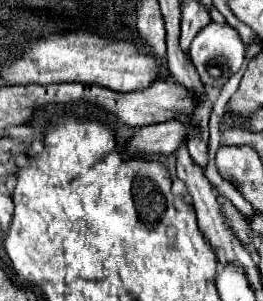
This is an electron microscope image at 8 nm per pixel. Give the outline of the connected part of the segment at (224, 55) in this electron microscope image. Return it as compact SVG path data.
M209 23L203 27L191 47L189 55L197 67L203 85L223 87L227 79L239 71L243 63L245 45L229 23Z

